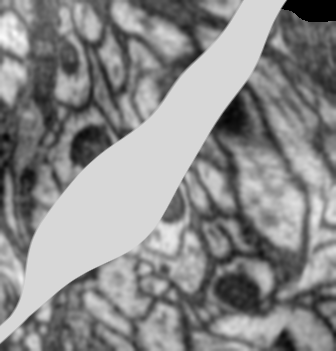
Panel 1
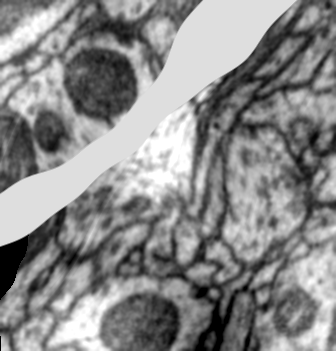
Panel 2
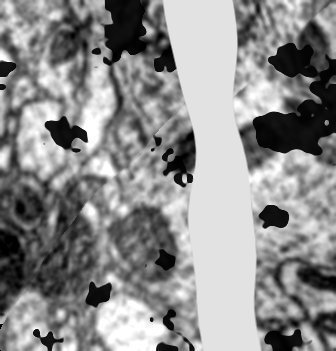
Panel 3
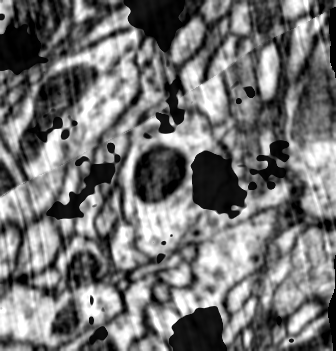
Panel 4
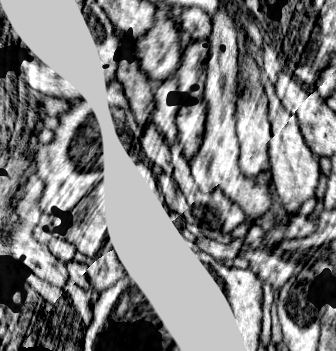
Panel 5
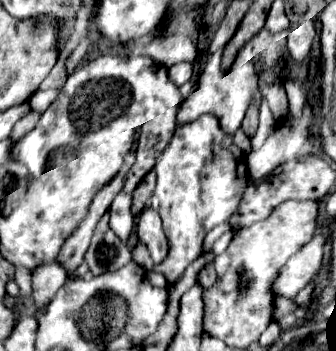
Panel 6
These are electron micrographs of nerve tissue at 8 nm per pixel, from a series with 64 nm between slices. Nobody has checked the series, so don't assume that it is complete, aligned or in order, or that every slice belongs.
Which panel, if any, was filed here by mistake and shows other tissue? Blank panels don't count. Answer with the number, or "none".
3

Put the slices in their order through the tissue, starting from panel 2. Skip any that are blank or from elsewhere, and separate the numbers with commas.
2, 6, 4, 1, 5

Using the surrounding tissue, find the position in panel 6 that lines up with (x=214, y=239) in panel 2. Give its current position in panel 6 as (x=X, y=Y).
(x=144, y=208)

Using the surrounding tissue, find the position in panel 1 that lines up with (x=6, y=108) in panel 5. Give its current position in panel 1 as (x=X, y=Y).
(x=29, y=119)

